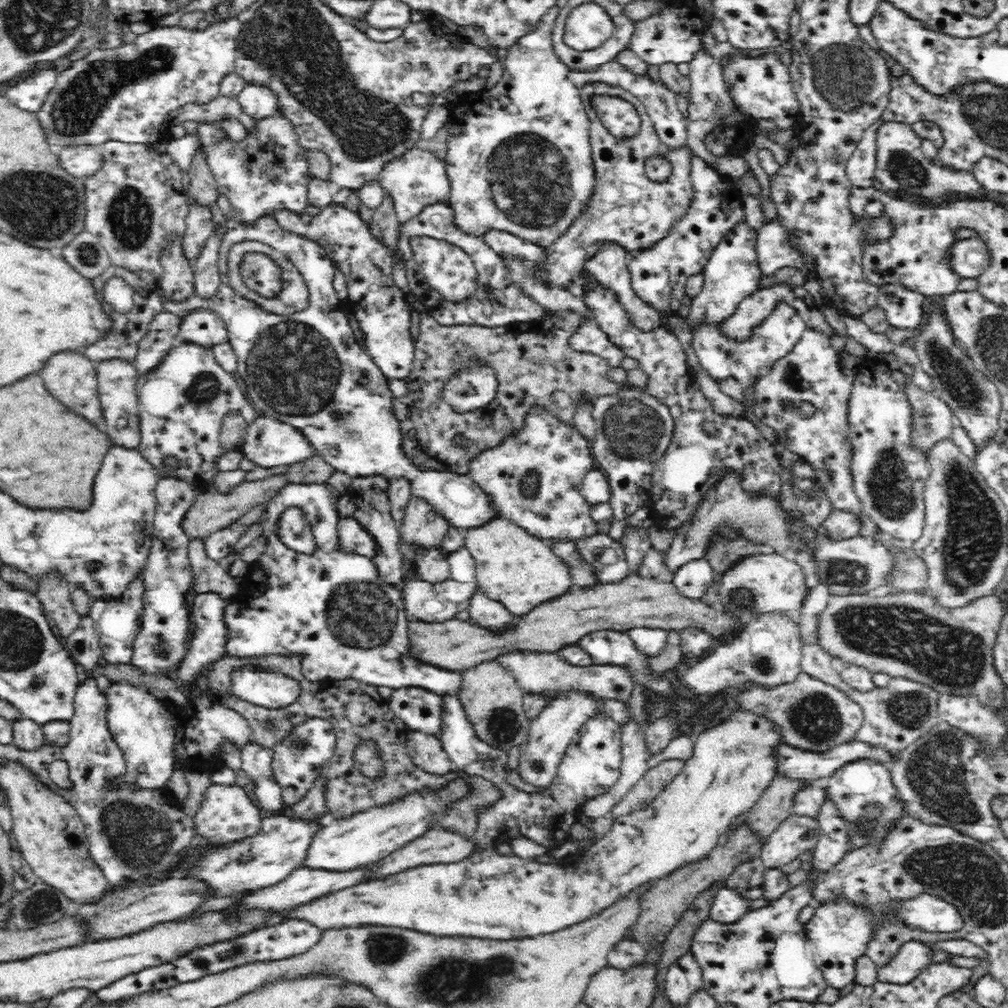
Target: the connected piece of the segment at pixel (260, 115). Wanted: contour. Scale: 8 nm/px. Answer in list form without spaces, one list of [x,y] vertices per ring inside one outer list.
[[[247,84],[236,97],[242,112],[252,116],[256,122],[279,114],[276,95],[265,86]]]

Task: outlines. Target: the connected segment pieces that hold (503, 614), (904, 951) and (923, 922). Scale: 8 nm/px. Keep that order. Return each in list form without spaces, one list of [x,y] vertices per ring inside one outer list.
[[[480,590],[469,598],[467,608],[472,622],[495,631],[502,631],[515,618],[501,602],[491,599]]]
[[[920,941],[905,942],[885,965],[877,968],[877,980],[891,985],[912,982],[932,962],[934,951],[932,946]]]
[[[922,893],[898,904],[896,917],[910,927],[930,932],[954,932],[964,928],[961,911],[942,897]]]

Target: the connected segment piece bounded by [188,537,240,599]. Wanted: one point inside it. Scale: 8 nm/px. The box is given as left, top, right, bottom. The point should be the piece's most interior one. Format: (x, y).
(209, 576)

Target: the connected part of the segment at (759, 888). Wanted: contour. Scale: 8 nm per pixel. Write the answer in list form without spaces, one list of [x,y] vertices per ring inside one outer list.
[[[760,858],[746,861],[745,864],[742,864],[730,874],[724,886],[738,891],[740,895],[750,900],[764,899],[766,894],[764,874],[766,874],[766,871],[766,866]]]

